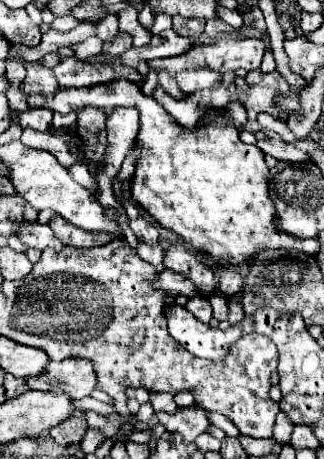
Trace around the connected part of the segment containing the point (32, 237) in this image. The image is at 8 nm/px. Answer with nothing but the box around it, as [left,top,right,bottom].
[16,222,64,250]

